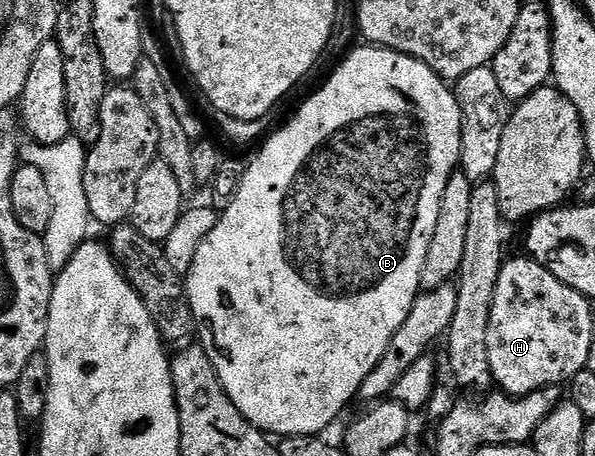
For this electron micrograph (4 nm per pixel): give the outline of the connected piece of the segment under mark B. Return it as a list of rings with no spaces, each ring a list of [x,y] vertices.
[[[362,45],[331,76],[327,79],[327,84],[320,89],[316,95],[311,95],[299,107],[299,112],[260,149],[255,155],[255,160],[243,171],[243,180],[241,185],[231,196],[230,203],[222,208],[218,216],[213,231],[196,247],[196,256],[193,257],[192,267],[185,274],[185,286],[187,289],[187,300],[195,314],[195,322],[201,328],[201,346],[207,350],[209,361],[213,361],[213,369],[225,389],[229,393],[229,401],[241,409],[241,413],[258,431],[266,433],[271,437],[286,437],[288,435],[317,435],[322,436],[323,430],[350,405],[356,402],[361,385],[369,373],[377,366],[377,361],[385,357],[385,349],[389,349],[389,341],[393,341],[393,333],[405,325],[405,317],[413,309],[415,299],[421,293],[419,278],[421,269],[425,265],[425,257],[429,253],[429,241],[433,241],[433,229],[437,229],[437,213],[441,209],[441,197],[445,193],[445,185],[450,181],[453,172],[460,166],[460,155],[462,153],[462,111],[458,107],[458,101],[455,99],[455,92],[439,76],[429,69],[421,61],[417,61],[408,55],[402,55],[396,51],[390,51],[384,47],[374,45]]]

